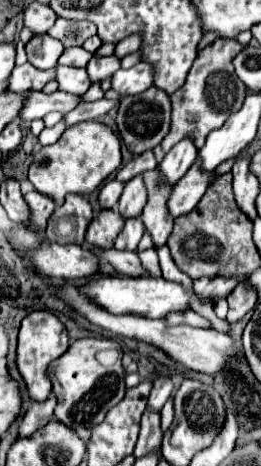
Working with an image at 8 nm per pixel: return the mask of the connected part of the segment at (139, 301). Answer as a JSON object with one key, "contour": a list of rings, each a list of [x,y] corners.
{"contour":[[[104,277],[98,281],[92,281],[88,285],[82,285],[80,291],[102,305],[106,311],[116,313],[116,315],[142,315],[148,319],[164,319],[170,311],[188,311],[192,309],[192,299],[196,297],[200,303],[210,303],[214,305],[216,299],[202,299],[202,295],[184,289],[180,283],[166,281],[164,277]]]}

